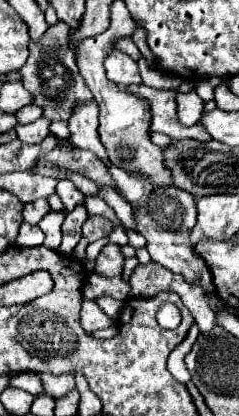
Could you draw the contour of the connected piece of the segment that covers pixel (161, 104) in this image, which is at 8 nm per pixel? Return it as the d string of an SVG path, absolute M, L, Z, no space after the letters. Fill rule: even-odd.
M183 81L177 91L169 91L169 89L151 89L141 83L141 85L129 85L127 91L133 95L139 95L141 99L147 101L147 105L151 109L151 131L165 133L171 139L207 141L207 139L211 139L211 135L200 122L191 127L183 127L183 125L179 125L177 115L175 115L177 93L187 93L193 89L193 86L192 81Z

